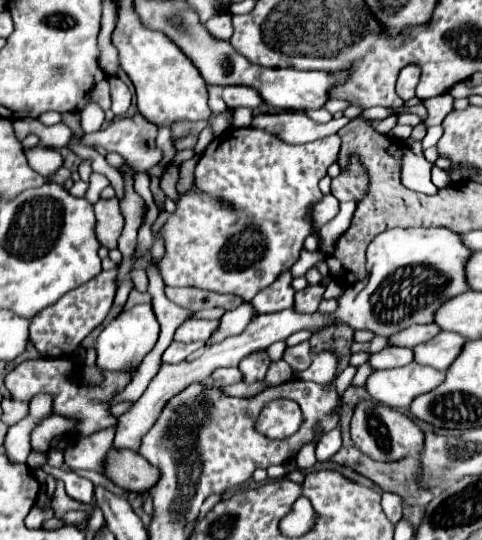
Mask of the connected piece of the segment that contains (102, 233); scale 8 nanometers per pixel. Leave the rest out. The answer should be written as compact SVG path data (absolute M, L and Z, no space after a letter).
M107 199L95 203L97 217L97 239L107 249L117 249L117 241L123 231L123 215L117 205L117 199Z

